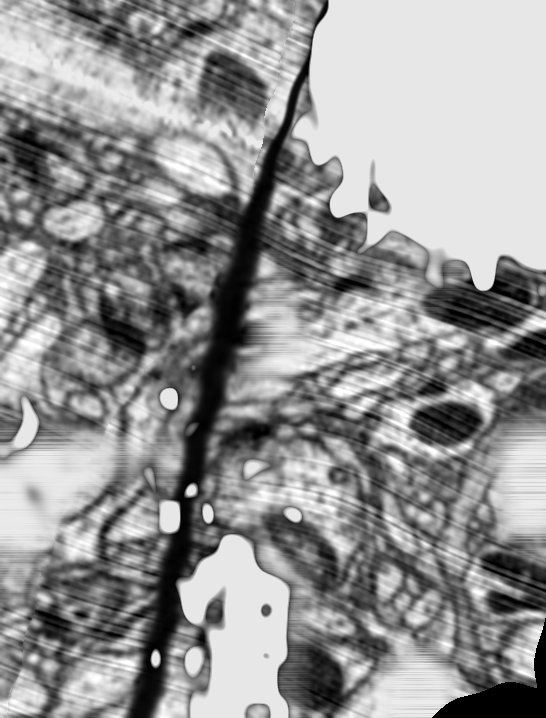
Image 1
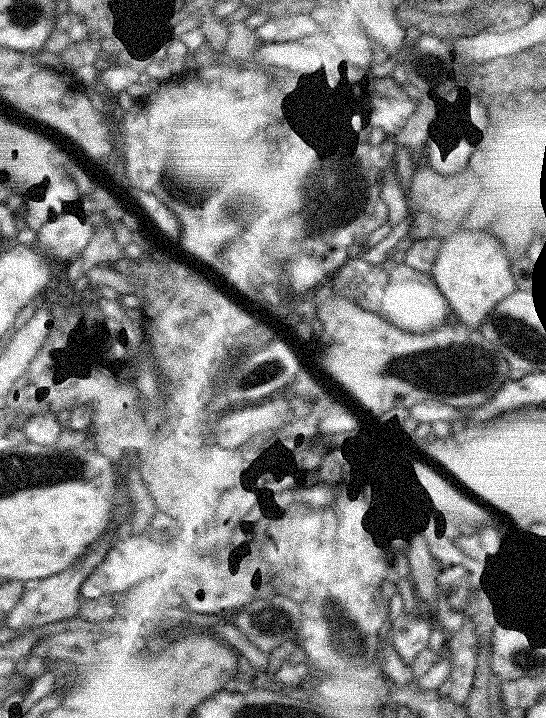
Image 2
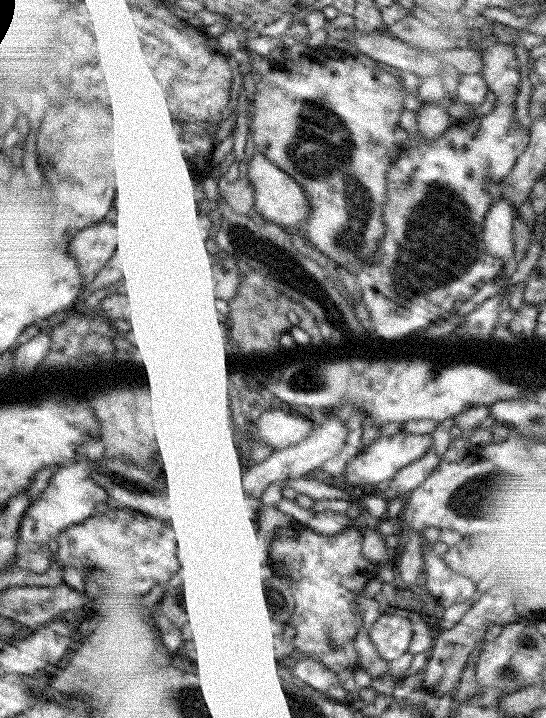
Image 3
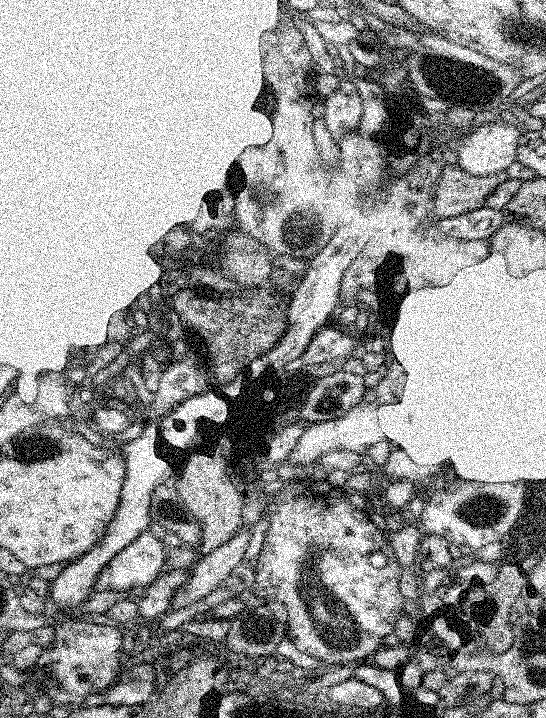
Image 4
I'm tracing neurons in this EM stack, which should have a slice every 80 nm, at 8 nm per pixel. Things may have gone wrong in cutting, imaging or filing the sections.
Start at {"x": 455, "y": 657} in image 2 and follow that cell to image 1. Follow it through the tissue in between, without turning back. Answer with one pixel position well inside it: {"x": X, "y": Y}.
{"x": 440, "y": 639}

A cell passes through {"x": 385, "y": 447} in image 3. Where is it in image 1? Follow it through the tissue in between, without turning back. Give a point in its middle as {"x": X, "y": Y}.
{"x": 377, "y": 379}

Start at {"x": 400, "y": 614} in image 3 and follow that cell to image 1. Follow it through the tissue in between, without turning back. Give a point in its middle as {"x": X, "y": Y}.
{"x": 388, "y": 577}

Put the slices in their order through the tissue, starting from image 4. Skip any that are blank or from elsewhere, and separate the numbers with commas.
4, 1, 2, 3

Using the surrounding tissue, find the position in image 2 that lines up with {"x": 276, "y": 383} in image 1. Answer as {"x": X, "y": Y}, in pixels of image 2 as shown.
{"x": 284, "y": 415}

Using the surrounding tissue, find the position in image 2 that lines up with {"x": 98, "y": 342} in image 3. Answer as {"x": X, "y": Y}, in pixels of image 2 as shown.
{"x": 96, "y": 312}

